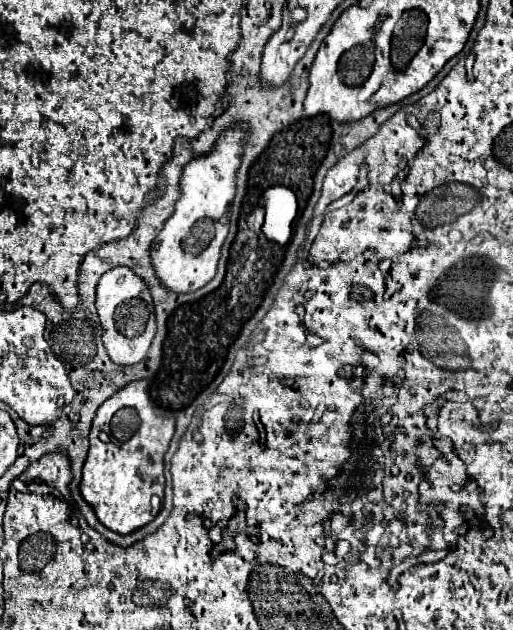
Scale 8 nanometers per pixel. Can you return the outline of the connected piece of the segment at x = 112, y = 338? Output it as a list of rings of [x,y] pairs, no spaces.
[[[113,267],[103,273],[97,285],[97,313],[103,329],[103,345],[117,365],[133,365],[145,359],[147,349],[155,337],[155,307],[149,287],[135,277],[129,267]]]

